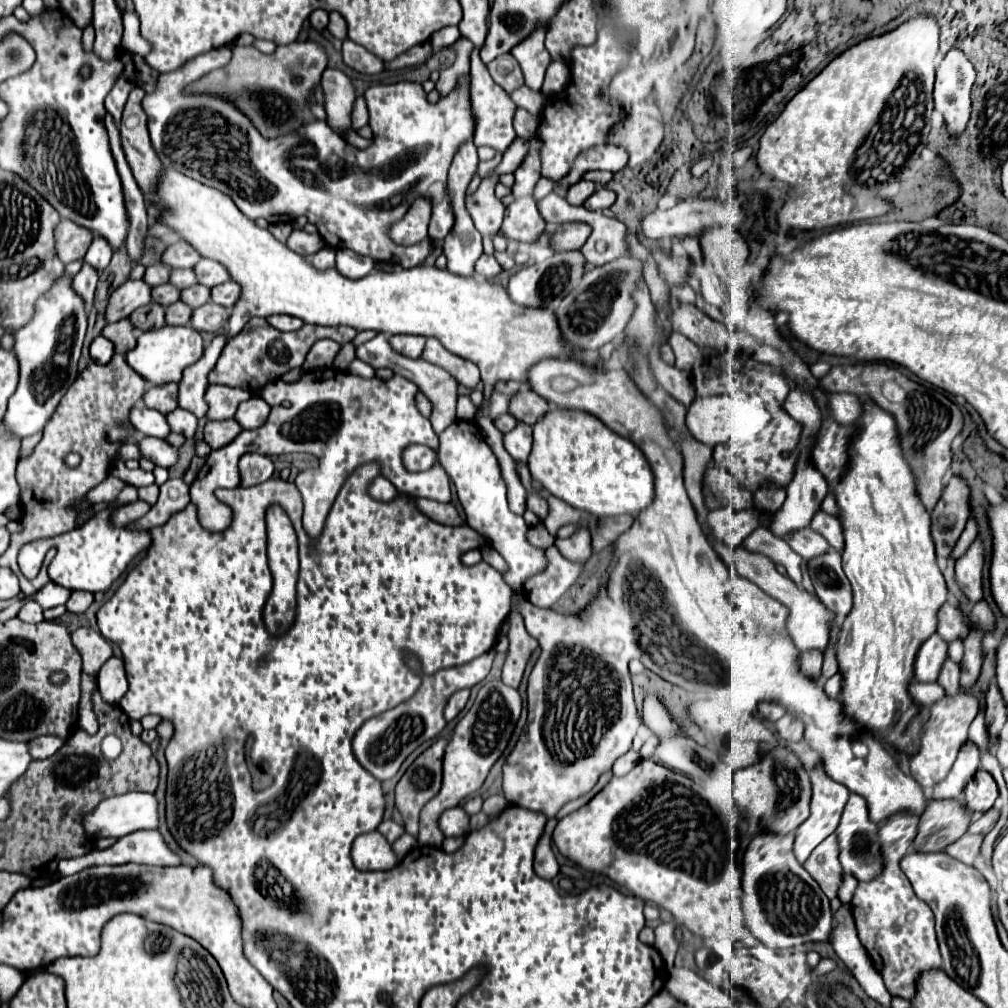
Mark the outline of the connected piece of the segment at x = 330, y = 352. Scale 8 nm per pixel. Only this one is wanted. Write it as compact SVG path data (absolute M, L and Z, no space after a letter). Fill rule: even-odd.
M321 339L317 341L307 355L307 361L303 365L303 371L313 371L313 369L323 369L323 367L331 367L337 353L339 353L341 345L331 341L331 339Z

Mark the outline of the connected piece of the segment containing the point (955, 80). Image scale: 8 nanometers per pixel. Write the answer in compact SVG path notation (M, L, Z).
M953 47L937 67L937 81L933 91L935 107L943 115L943 121L953 135L959 135L963 125L969 121L973 81L973 65L961 49Z

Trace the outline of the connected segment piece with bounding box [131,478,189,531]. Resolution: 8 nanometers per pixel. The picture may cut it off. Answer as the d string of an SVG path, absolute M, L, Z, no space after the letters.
M182 478L167 479L161 485L161 495L159 501L149 509L147 515L137 519L131 529L133 531L149 531L157 525L165 525L165 521L185 509L189 505L189 487L183 483Z

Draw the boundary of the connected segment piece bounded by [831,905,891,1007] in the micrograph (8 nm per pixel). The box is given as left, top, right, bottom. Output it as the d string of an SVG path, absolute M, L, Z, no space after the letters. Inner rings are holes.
M841 905L841 909L835 913L831 945L837 957L851 969L851 973L855 975L859 985L865 989L865 993L875 1001L879 1001L883 1007L889 1007L891 997L889 993L885 993L881 975L873 971L869 955L865 953L865 949L861 949L861 943L857 941L857 931L853 929L849 905Z

